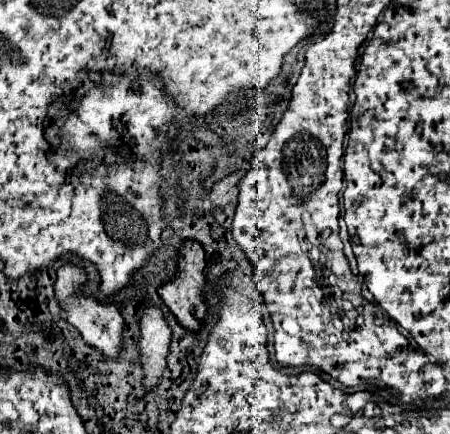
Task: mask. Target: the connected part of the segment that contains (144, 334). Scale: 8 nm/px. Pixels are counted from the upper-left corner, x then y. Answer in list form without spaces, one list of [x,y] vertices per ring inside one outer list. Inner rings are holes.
[[[147,306],[143,318],[141,318],[141,362],[145,372],[145,390],[151,390],[157,386],[163,370],[165,370],[165,356],[169,352],[171,342],[171,330],[163,318],[163,312],[159,306]]]

